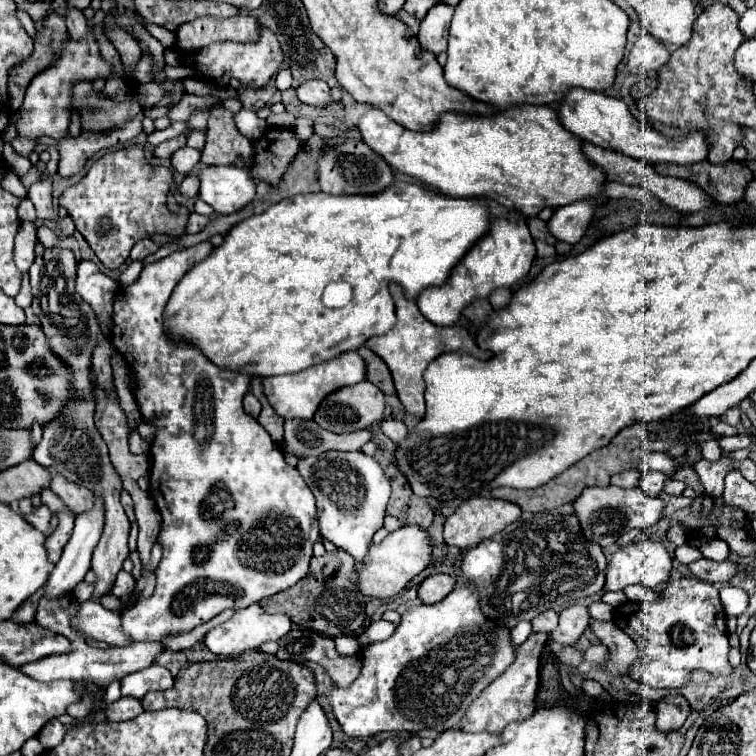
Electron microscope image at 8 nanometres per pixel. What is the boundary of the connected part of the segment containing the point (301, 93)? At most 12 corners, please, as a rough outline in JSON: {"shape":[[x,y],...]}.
{"shape":[[319,80],[299,86],[301,102],[331,108],[329,86]]}

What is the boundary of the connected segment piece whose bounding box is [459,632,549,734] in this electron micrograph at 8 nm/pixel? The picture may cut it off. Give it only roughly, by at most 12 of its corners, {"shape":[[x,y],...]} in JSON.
{"shape":[[531,632],[515,662],[461,720],[501,734],[536,709],[547,632]]}

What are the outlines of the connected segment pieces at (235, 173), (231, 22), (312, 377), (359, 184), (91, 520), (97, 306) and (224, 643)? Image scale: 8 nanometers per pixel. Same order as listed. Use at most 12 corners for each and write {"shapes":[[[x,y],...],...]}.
{"shapes":[[[205,166],[199,198],[217,214],[253,200],[249,170]],[[251,14],[199,18],[177,30],[177,46],[193,54],[215,42],[257,42]],[[357,352],[263,378],[281,418],[311,418],[333,390],[365,380]],[[365,142],[325,148],[319,184],[333,196],[375,196],[393,172]],[[103,502],[75,518],[73,536],[49,574],[45,596],[67,594],[91,568]],[[79,262],[75,290],[109,336],[119,284],[95,262]],[[251,604],[211,628],[203,642],[237,656],[291,630],[285,614]]]}

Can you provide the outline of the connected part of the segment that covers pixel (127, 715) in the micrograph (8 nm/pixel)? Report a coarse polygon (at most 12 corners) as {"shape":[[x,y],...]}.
{"shape":[[115,700],[105,710],[111,722],[133,720],[143,712],[141,700]]}

